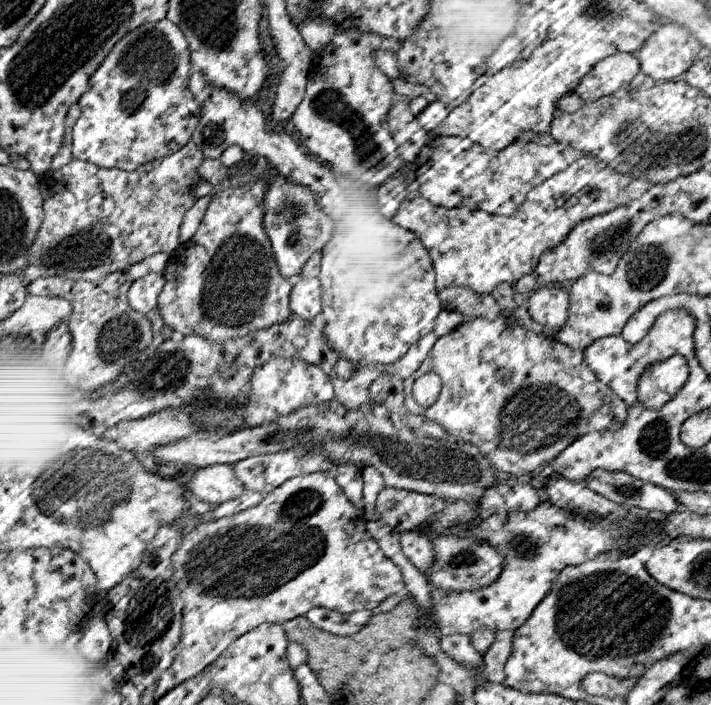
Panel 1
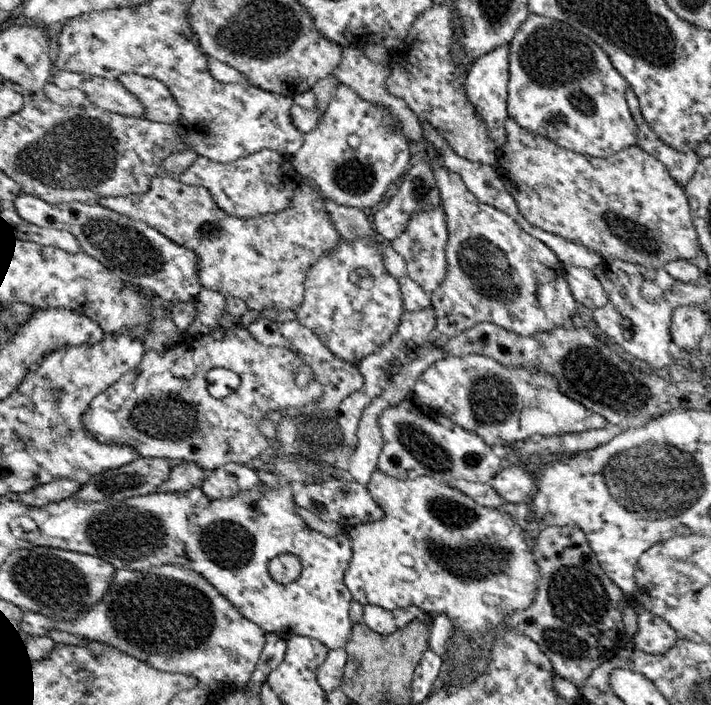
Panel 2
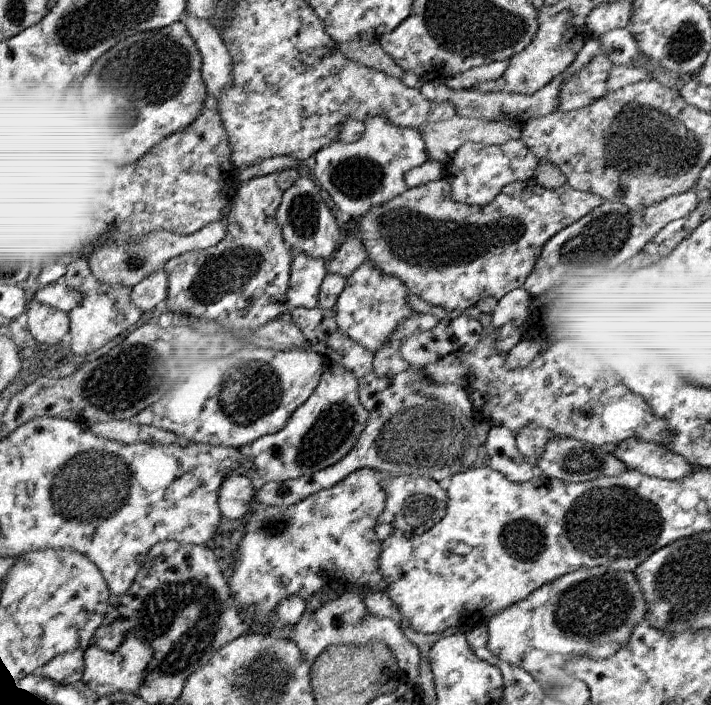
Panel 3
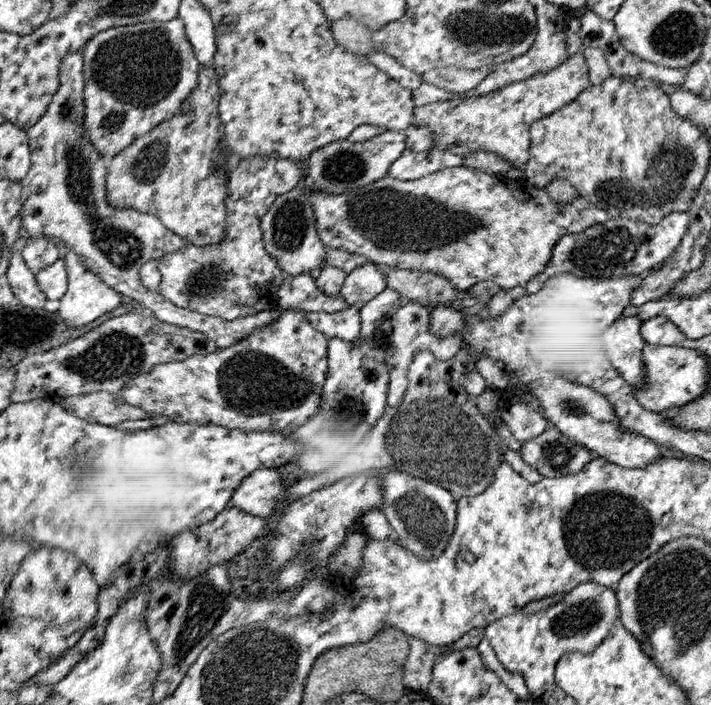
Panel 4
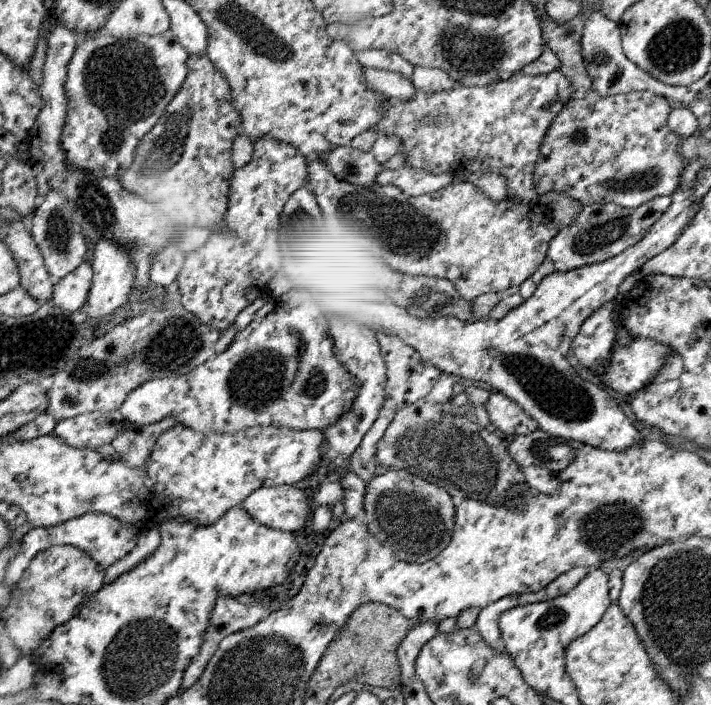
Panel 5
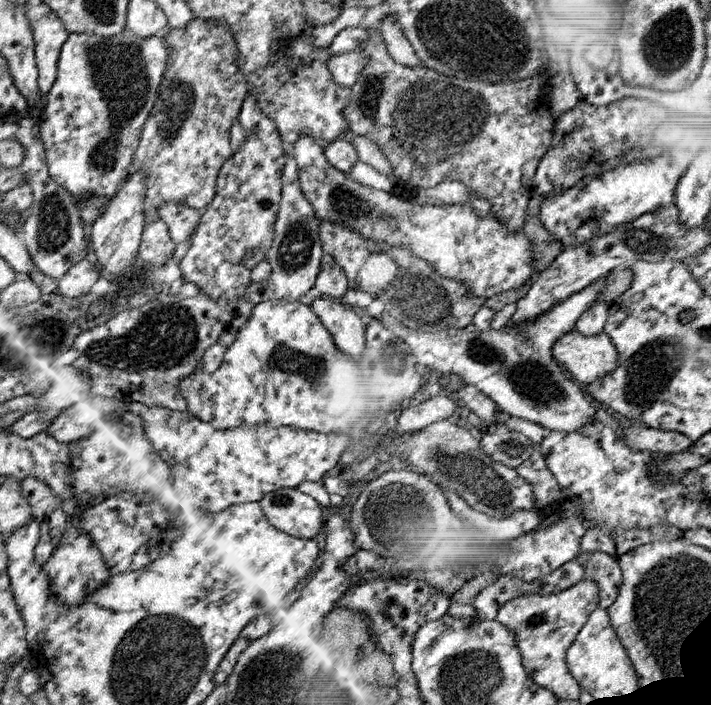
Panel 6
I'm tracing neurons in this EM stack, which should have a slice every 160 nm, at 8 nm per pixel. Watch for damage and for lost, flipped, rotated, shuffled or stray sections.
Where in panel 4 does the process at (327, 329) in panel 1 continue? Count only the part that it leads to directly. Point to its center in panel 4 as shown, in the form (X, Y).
(362, 285)

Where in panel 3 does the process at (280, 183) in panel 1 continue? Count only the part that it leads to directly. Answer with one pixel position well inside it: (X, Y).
(308, 273)

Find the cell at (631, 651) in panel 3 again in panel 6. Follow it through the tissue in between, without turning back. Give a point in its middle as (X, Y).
(596, 658)

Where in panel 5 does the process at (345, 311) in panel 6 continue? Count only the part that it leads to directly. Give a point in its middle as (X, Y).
(354, 343)

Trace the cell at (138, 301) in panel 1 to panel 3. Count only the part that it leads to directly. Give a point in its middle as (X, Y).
(151, 292)

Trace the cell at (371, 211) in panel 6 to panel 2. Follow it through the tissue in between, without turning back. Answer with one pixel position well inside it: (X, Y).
(263, 260)

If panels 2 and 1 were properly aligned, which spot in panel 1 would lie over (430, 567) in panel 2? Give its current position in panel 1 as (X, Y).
(301, 571)

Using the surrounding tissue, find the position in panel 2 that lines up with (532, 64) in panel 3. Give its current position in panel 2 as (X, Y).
(189, 76)

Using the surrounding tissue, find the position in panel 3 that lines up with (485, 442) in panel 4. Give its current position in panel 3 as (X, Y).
(483, 444)

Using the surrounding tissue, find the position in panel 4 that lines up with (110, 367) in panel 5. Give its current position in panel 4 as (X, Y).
(96, 351)

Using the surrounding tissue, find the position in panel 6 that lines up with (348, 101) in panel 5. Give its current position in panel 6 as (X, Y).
(344, 93)

